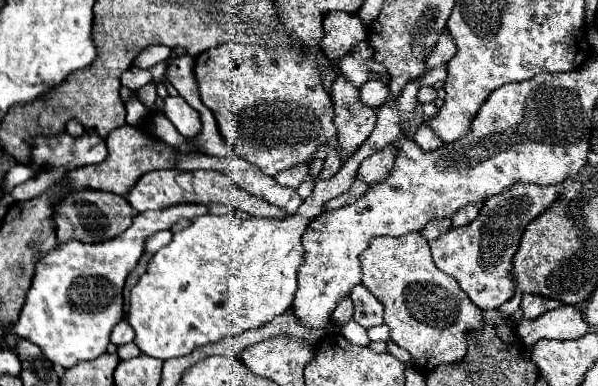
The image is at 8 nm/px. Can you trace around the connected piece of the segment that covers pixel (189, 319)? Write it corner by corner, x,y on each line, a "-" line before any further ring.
419,81
405,85
397,97
397,107
381,105
377,123
367,143
363,143
331,179
317,179
315,191
303,201
299,211
287,219
241,219
237,215
201,215
187,229
173,235
173,241
159,249
143,277
131,289
127,321
135,329
135,345
149,357
173,359
193,349
217,343
225,337
257,329
283,315
297,291
297,267
303,263
301,235
323,205
347,191
361,161
385,145
401,139
399,113
417,107

